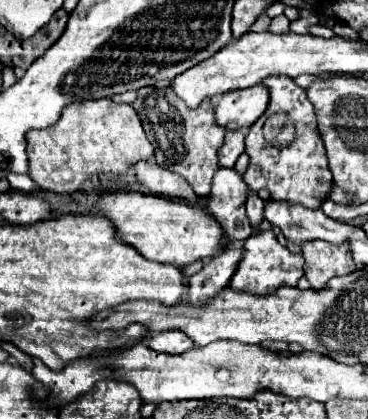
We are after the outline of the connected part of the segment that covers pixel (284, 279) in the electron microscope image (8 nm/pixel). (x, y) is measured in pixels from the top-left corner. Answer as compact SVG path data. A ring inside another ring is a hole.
M272 231L254 233L244 241L242 259L228 283L228 287L236 293L250 293L250 295L272 295L280 285L296 285L298 279L304 275L304 259L302 255L292 255L286 247L282 247Z

